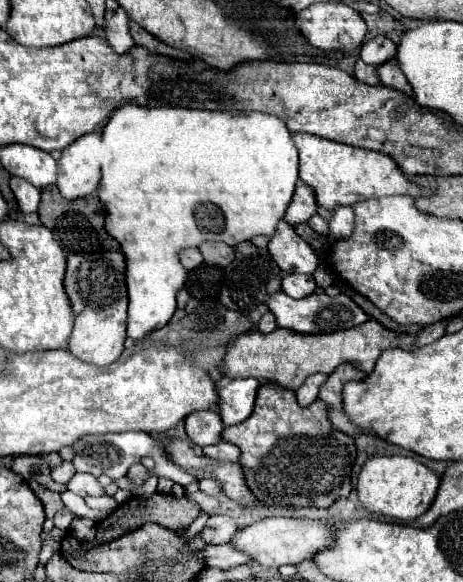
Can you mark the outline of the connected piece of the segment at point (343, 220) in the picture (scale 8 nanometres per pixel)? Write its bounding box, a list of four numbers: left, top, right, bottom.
[328,206,354,240]

